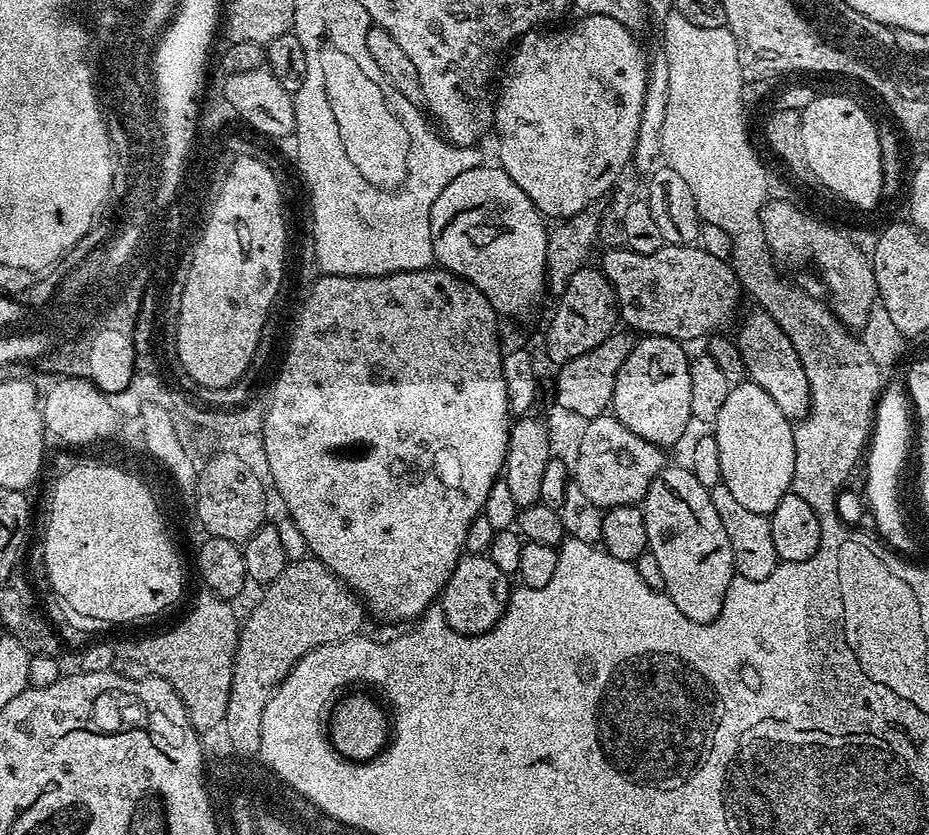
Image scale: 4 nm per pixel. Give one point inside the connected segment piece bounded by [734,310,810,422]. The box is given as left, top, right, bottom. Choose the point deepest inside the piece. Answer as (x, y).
(770, 360)

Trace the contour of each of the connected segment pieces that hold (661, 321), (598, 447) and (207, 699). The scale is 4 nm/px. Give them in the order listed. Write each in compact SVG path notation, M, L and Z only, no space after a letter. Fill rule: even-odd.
M665 244L654 254L638 254L627 250L608 250L603 254L604 277L610 282L612 292L616 295L616 310L621 321L629 324L627 327L633 333L644 336L665 336L671 340L689 342L709 335L708 323L712 316L732 316L740 304L742 289L736 272L731 263L712 252L707 252L701 246L686 244Z
M602 412L588 421L577 461L572 466L572 480L601 510L637 505L648 493L652 479L667 465L666 456L659 445L639 438L615 416Z
M201 591L196 605L184 616L181 624L173 626L169 632L136 640L118 652L122 665L137 668L144 676L155 676L157 681L168 680L176 691L176 700L186 706L192 727L201 734L207 734L221 727L230 702L230 678L236 657L236 642L240 638L241 621L236 620L236 612L229 601L211 592Z

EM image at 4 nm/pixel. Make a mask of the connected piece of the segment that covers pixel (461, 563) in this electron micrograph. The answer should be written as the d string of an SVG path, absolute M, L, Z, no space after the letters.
M487 554L461 555L438 597L438 606L444 611L448 625L458 634L467 636L480 636L483 632L489 632L508 608L508 601L514 591L513 585L508 585L508 580L509 573L503 572Z

